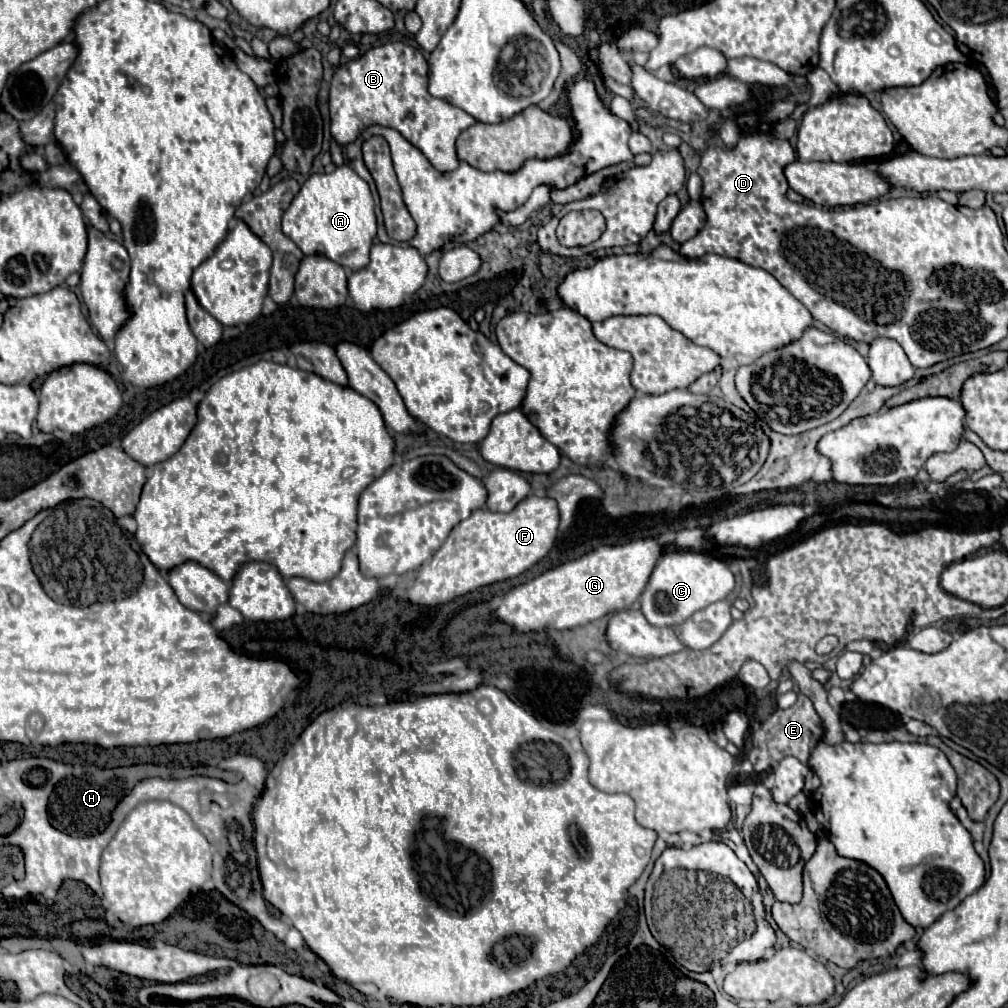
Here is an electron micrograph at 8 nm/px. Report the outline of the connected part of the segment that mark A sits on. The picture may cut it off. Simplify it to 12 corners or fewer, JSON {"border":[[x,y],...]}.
{"border":[[350,168],[312,174],[282,216],[306,254],[346,270],[370,260],[368,184]]}

